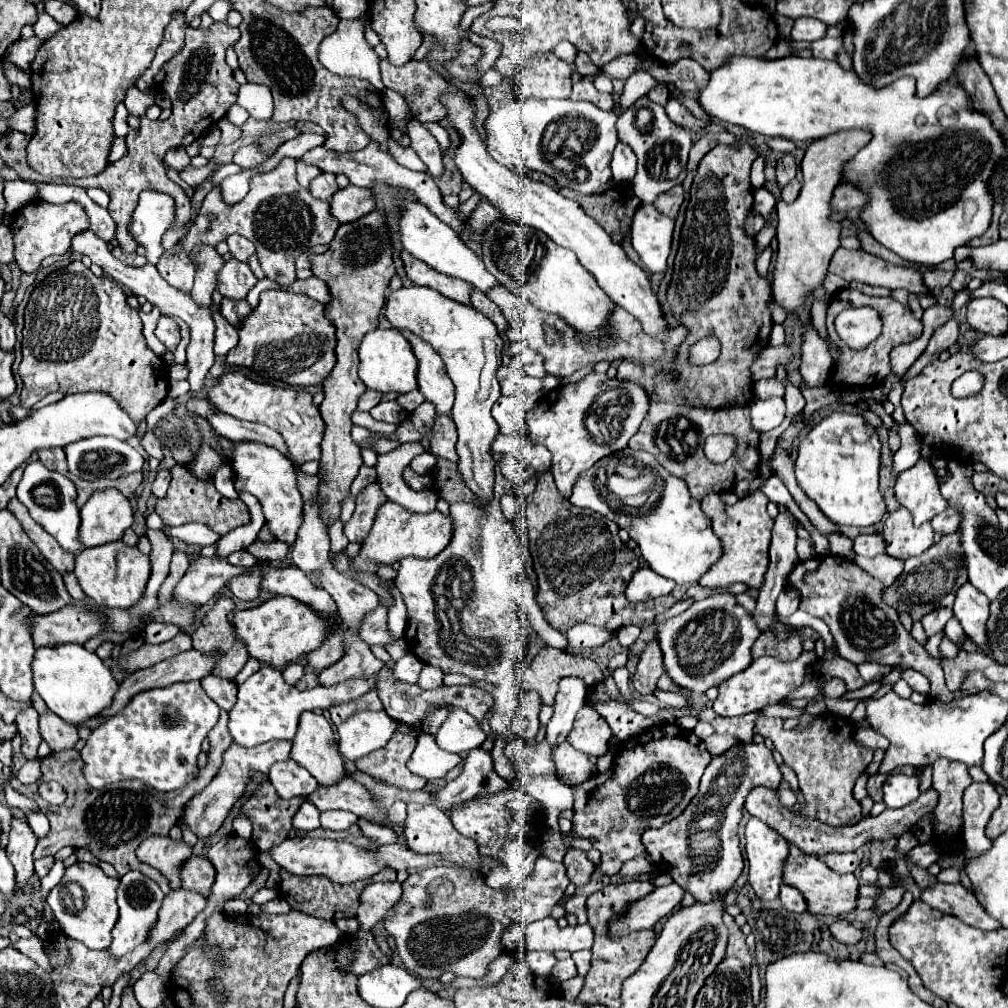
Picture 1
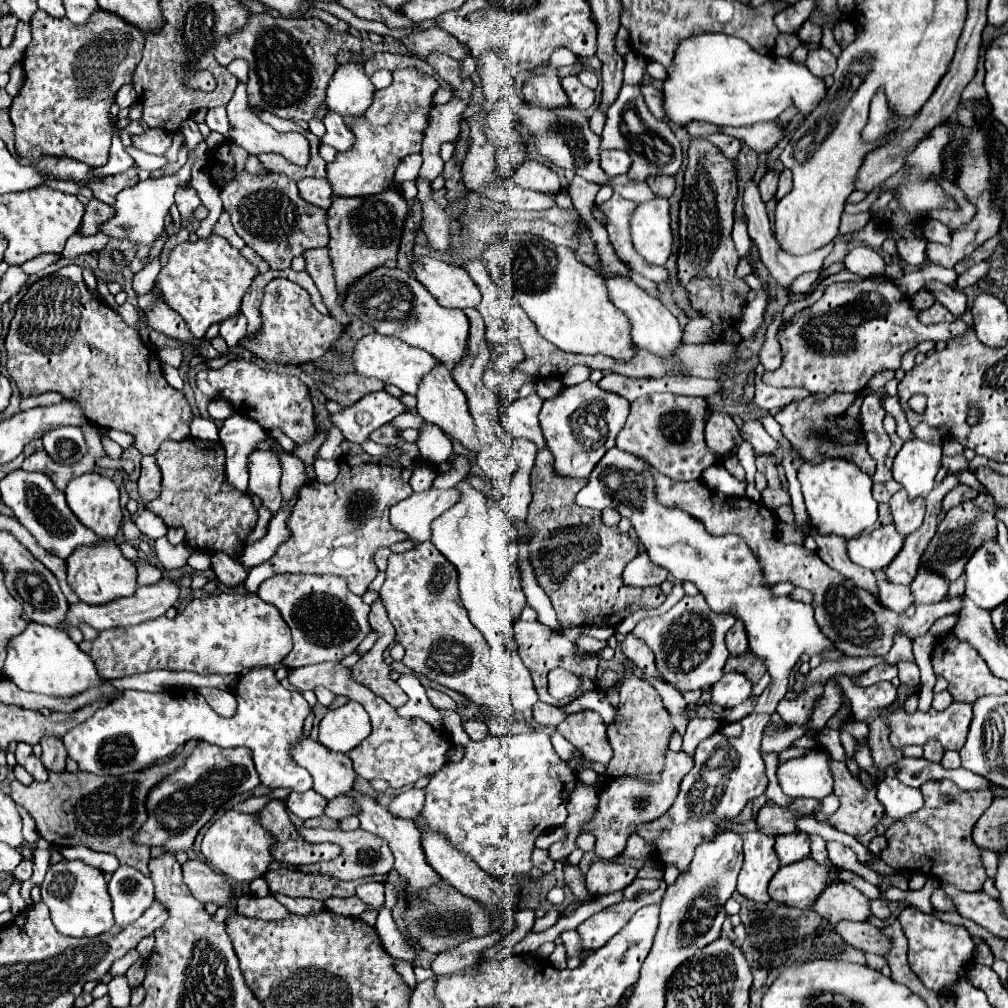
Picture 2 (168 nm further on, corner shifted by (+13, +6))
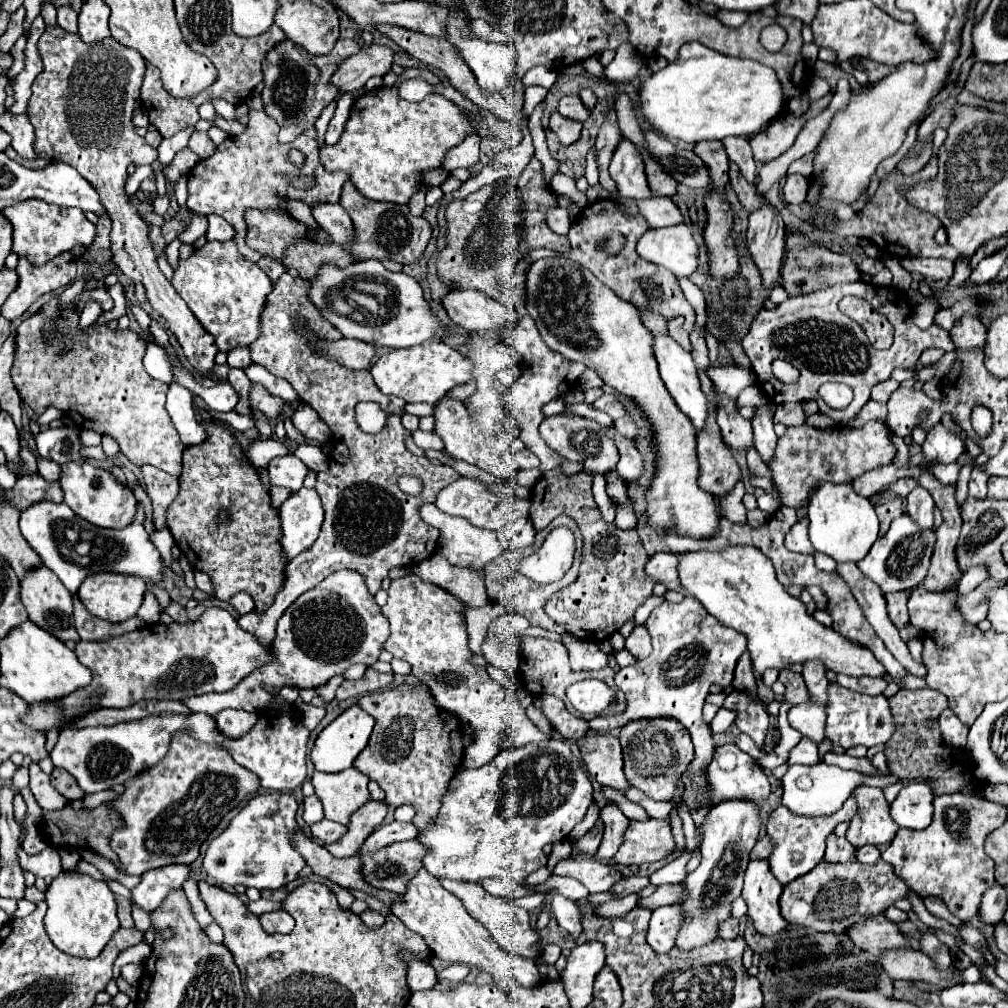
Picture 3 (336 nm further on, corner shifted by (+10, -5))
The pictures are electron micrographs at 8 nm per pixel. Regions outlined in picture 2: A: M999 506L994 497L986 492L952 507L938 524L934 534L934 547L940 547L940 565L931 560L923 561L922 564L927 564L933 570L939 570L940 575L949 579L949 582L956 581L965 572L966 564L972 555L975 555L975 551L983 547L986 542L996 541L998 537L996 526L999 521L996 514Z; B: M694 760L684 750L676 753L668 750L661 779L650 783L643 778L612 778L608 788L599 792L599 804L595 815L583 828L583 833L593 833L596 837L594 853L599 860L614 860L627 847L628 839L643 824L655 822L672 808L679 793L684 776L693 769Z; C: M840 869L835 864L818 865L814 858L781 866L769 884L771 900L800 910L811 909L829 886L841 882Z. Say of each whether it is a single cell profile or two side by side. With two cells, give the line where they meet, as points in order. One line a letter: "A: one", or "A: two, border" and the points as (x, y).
A: one
B: one
C: one

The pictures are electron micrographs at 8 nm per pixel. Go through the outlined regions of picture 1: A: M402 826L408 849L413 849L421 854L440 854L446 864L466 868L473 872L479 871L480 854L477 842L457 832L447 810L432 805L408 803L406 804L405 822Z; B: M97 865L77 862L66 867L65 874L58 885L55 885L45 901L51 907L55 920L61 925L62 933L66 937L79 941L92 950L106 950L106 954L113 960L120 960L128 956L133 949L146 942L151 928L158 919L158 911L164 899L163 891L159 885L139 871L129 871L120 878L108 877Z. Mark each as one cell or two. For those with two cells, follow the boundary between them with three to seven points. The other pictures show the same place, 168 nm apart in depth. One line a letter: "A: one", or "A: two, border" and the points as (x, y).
A: one
B: two, border (120, 878), (116, 888), (118, 916), (111, 930), (111, 939), (106, 949)

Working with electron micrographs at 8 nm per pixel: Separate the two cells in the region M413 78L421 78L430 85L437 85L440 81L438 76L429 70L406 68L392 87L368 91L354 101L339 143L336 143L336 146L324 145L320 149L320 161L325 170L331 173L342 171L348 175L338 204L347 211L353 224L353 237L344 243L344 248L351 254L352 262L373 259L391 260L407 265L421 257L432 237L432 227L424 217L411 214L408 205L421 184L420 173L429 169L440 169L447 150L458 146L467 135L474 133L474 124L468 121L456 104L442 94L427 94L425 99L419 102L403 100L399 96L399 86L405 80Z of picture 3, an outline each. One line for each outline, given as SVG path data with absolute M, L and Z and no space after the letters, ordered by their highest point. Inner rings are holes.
M406 68L392 87L368 91L354 101L339 143L320 149L323 168L331 173L346 172L359 194L369 200L408 205L421 184L420 173L440 169L447 150L474 133L474 124L442 94L427 94L419 102L403 100L399 86L413 78L421 78L430 85L440 81L429 70Z
M349 179L341 189L338 204L347 211L353 224L353 237L344 243L344 248L351 254L352 262L373 259L391 260L401 265L412 264L421 257L432 237L430 222L422 216L411 214L409 205L369 200L359 194Z

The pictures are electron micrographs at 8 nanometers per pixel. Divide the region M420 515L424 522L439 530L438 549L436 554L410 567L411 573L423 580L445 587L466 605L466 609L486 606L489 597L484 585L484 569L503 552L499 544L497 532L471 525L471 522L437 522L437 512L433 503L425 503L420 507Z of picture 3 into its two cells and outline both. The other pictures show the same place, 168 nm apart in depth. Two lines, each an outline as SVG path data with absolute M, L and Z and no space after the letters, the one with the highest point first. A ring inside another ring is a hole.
M425 503L420 507L420 515L424 522L439 530L437 554L445 558L452 566L477 571L483 575L484 569L503 552L499 544L497 532L471 525L471 522L437 522L437 512L433 503Z
M433 554L426 560L410 567L411 573L423 580L445 587L466 605L466 609L486 606L489 597L486 594L484 578L477 571L455 567L439 554Z

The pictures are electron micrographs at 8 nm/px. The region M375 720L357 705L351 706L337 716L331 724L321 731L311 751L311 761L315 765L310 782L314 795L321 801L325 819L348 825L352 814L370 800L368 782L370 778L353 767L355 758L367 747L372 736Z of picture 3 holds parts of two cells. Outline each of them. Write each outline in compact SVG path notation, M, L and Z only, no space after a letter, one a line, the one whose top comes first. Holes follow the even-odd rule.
M357 705L351 706L337 716L331 724L321 731L315 740L315 745L311 751L311 761L315 765L315 770L324 773L335 773L353 767L355 758L367 747L367 743L372 736L375 720L365 713Z
M354 767L335 773L314 771L310 782L321 801L325 819L346 826L350 816L370 800L370 778Z

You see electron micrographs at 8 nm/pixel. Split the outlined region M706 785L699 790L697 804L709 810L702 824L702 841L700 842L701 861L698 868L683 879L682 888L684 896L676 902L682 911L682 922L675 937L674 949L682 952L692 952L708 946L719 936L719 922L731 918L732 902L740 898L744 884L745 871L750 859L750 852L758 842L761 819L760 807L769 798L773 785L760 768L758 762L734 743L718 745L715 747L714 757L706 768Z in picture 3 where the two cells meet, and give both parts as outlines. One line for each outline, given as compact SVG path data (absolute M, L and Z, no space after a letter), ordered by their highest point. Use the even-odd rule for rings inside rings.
M734 743L715 747L714 757L711 759L710 765L707 765L705 777L706 785L699 790L699 799L697 800L697 804L705 810L711 810L716 803L727 800L747 801L761 807L769 798L773 787L758 762L737 748Z
M727 800L711 807L702 824L701 864L683 879L684 896L676 902L681 907L682 922L674 949L692 952L720 938L719 922L732 917L732 902L742 894L749 853L758 842L761 823L760 807L755 803Z

